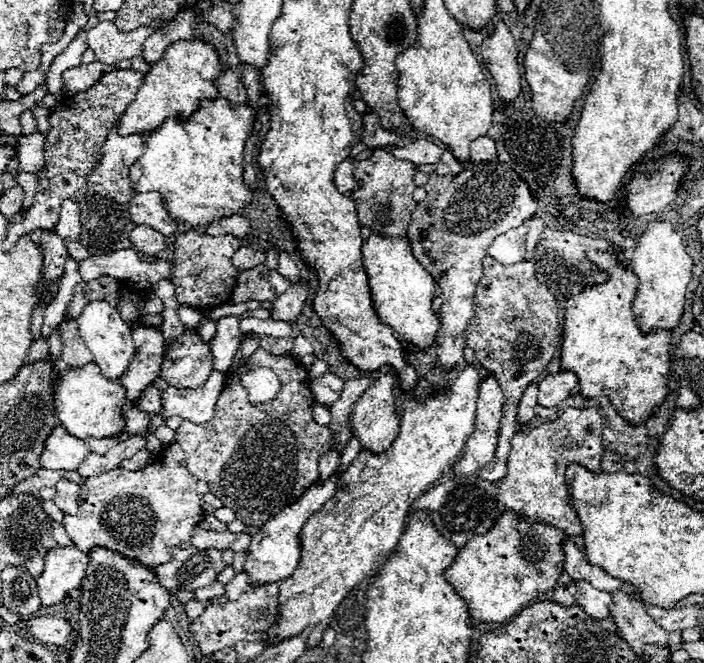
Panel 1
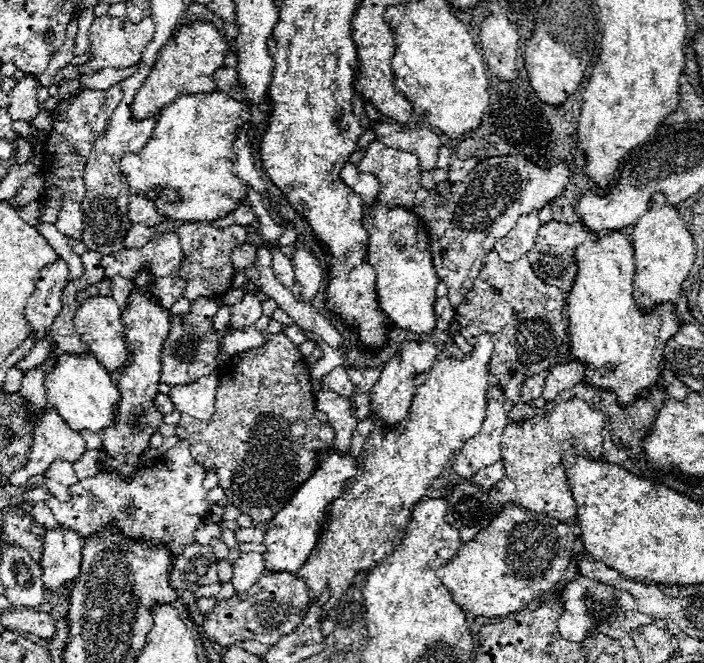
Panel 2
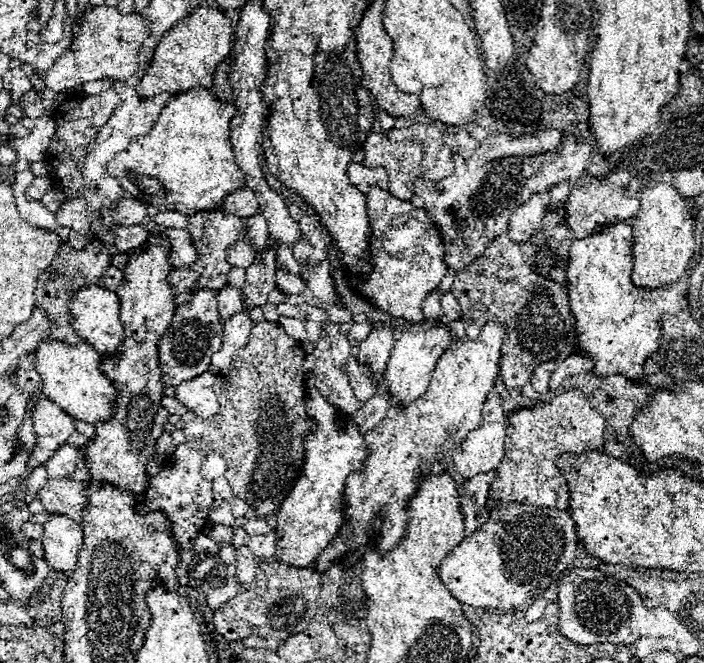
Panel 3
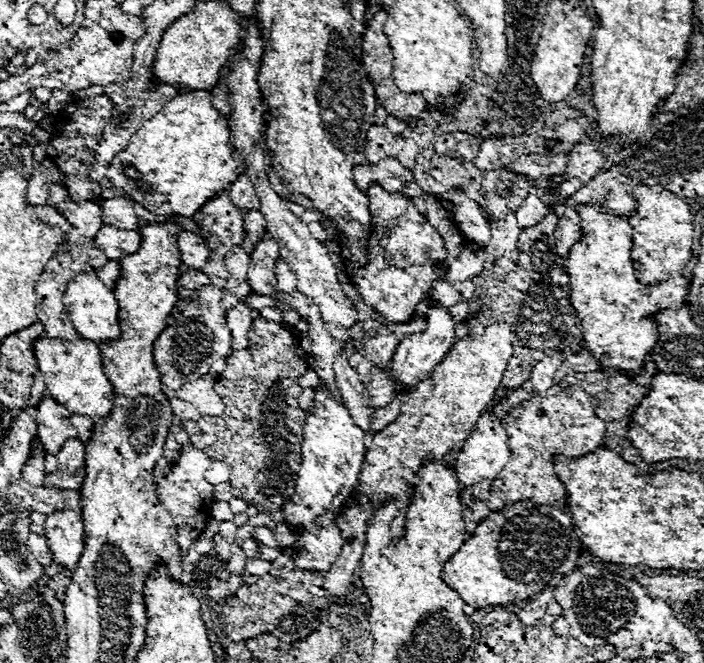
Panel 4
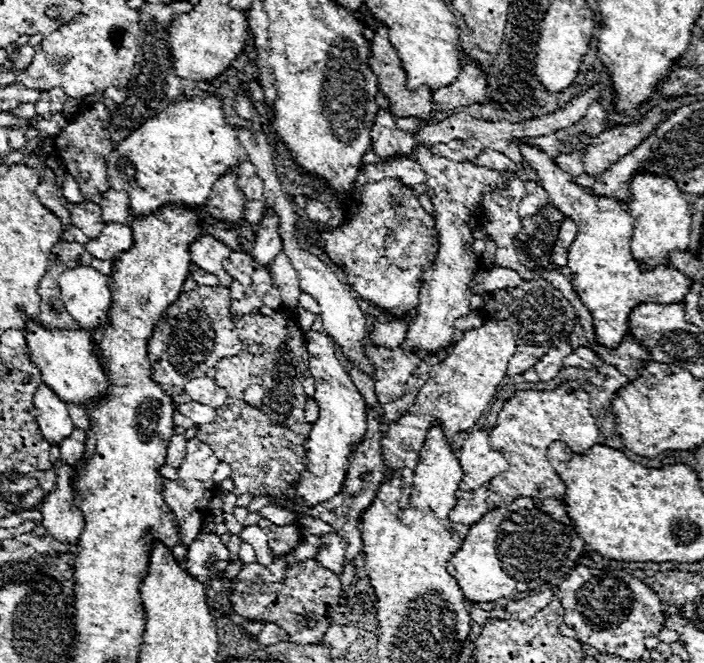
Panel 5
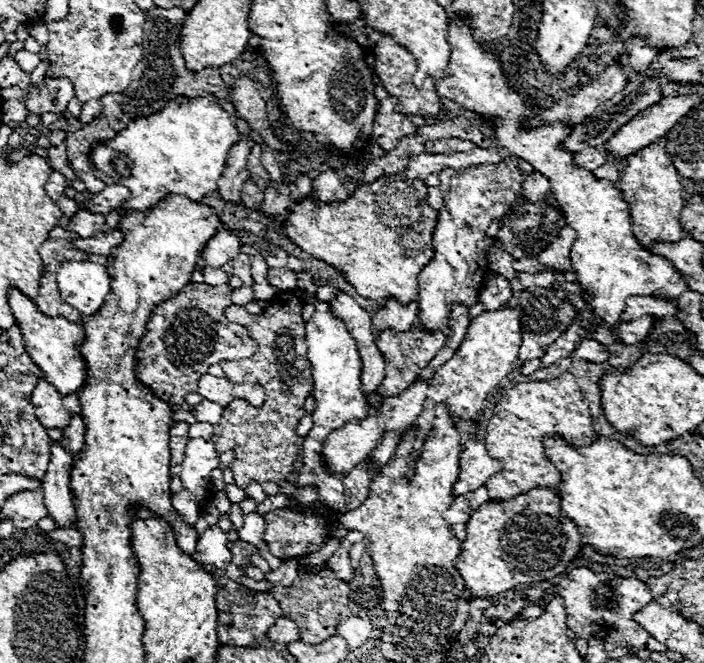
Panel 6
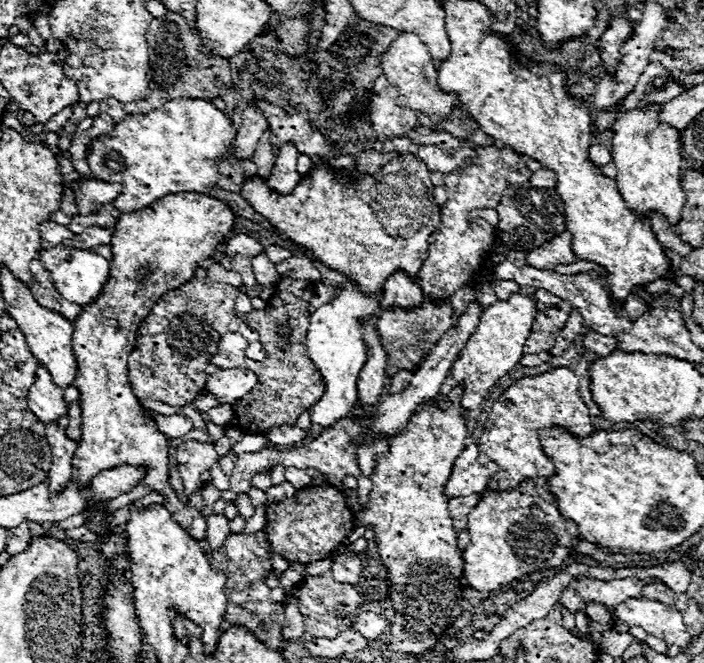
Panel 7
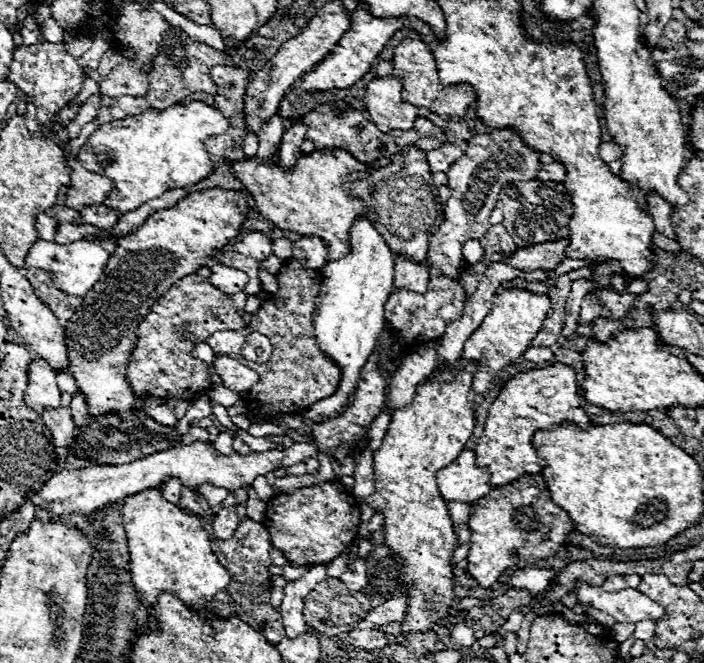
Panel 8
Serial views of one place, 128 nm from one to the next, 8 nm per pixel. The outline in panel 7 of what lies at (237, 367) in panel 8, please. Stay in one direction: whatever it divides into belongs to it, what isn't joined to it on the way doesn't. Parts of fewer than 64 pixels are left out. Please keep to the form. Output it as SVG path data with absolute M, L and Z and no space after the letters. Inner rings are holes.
M232 368L232 370L218 370L206 378L206 392L222 398L226 404L234 404L238 398L248 394L258 378L250 370Z

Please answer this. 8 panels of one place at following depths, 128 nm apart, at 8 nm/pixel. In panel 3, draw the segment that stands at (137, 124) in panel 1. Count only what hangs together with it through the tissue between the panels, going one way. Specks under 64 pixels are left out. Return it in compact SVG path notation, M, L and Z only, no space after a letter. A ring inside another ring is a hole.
M198 8L186 20L176 24L156 46L152 64L136 86L138 96L152 98L160 94L178 94L192 90L194 86L210 86L214 78L215 68L229 55L232 48L234 29L231 20L212 10L212 8Z

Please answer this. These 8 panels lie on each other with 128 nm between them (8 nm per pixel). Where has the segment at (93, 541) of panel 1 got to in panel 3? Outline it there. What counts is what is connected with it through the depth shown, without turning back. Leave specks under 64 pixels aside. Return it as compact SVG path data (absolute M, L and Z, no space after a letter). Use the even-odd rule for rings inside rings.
M182 442L164 460L162 470L158 474L148 475L148 484L146 484L146 490L142 494L142 502L136 504L136 510L142 514L162 512L170 522L172 540L176 542L176 546L180 550L190 550L194 536L200 534L200 530L204 528L208 512L212 508L212 484L206 480L213 481L223 476L226 469L226 460L220 454L213 452L202 456L196 450L192 450L186 442ZM150 478L154 478L154 482L150 482ZM48 480L46 486L38 492L44 508L56 516L68 516L74 522L80 522L86 512L86 484L90 482L72 482L72 480ZM152 498L158 498L158 500L152 500Z

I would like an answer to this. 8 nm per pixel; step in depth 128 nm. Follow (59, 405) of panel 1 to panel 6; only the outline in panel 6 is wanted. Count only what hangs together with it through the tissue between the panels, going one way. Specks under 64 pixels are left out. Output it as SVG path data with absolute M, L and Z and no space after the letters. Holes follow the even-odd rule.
M10 290L8 302L10 302L14 318L18 318L18 328L22 330L22 336L26 338L26 350L32 362L46 374L46 382L50 382L64 396L80 390L86 384L86 376L88 376L86 362L78 350L80 342L86 338L84 328L66 318L44 316L36 308L36 304L28 300L24 294L20 294L18 290Z

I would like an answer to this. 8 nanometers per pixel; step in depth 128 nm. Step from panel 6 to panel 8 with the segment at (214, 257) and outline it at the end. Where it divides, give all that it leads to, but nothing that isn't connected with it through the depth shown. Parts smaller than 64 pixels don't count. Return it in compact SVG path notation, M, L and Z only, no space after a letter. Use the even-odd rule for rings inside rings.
M246 232L246 234L234 244L234 250L260 262L260 260L264 260L266 256L272 254L272 238L268 238L268 236L262 234L262 232Z

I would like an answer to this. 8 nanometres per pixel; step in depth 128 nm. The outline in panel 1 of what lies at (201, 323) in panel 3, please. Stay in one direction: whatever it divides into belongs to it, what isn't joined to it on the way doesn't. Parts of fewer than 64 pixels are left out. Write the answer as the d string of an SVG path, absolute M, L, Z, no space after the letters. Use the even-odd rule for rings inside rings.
M186 330L164 354L160 378L174 388L202 386L212 374L212 354L196 330Z

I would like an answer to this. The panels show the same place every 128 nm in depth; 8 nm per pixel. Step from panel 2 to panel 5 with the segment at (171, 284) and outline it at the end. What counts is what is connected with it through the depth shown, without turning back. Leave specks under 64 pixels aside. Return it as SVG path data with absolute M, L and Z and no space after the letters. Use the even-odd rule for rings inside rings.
M192 270L190 272L190 276L194 278L194 282L198 284L198 286L218 286L218 278L214 276L214 274L208 274L208 272L204 272L204 270Z

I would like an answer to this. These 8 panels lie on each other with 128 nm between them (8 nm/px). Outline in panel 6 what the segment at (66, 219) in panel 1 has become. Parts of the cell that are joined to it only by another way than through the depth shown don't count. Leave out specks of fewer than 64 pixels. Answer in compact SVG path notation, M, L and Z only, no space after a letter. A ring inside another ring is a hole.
M78 210L70 224L68 224L68 230L80 234L80 238L88 238L88 236L94 236L96 232L106 232L106 230L112 230L116 224L110 224L108 222L108 216L102 216L102 214L92 214L88 210Z

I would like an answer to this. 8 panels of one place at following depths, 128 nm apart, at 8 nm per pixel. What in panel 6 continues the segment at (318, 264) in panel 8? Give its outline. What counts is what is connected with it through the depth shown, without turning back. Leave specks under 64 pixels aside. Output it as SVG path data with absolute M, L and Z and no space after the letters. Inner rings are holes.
M270 268L268 270L268 284L276 290L276 292L282 292L282 290L292 290L296 286L296 274L294 272L286 272L286 270L276 270L276 268Z

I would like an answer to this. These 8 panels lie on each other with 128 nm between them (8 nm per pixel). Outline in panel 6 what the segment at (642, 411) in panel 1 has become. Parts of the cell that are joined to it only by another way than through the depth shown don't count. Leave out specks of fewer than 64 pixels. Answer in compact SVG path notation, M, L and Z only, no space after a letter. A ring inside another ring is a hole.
M450 20L448 42L452 48L452 58L448 66L448 76L436 82L436 92L440 98L452 100L466 110L472 110L480 116L498 116L494 126L496 140L500 146L510 150L514 156L532 164L532 168L540 174L546 174L550 180L550 192L562 206L566 214L568 226L576 230L576 242L572 246L570 264L576 272L578 284L590 296L590 306L594 314L602 318L608 330L616 332L622 322L622 310L626 298L630 296L662 296L666 300L676 300L680 294L688 292L686 280L666 258L658 258L656 254L642 250L632 234L632 216L628 212L628 204L622 200L622 194L608 180L596 180L588 170L572 164L572 152L558 148L562 138L570 134L570 126L554 124L544 126L542 130L524 132L520 130L520 122L530 112L526 96L520 92L512 92L502 76L498 56L486 48L482 48L472 38L472 28L462 20Z

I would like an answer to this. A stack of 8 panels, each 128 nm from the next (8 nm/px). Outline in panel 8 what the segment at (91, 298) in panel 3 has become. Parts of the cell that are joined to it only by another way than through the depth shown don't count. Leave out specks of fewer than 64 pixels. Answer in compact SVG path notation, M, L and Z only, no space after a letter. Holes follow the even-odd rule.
M38 240L26 256L26 268L36 266L46 272L52 272L58 278L58 290L62 290L66 294L74 294L74 296L84 296L98 282L108 258L110 258L110 254L98 242L78 240L78 242L70 242L70 244L56 244L56 242Z

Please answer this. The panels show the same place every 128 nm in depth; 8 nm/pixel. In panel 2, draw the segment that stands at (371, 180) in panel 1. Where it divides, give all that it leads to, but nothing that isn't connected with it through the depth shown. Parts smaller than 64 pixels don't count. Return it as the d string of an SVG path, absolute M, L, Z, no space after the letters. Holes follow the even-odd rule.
M374 140L366 148L364 158L356 166L358 166L358 170L362 170L366 174L378 174L380 192L374 198L374 204L384 204L388 208L392 208L392 206L404 206L406 210L414 208L414 194L416 194L416 190L420 190L420 184L418 184L420 168L418 168L418 158L414 154L388 148L382 142ZM400 180L404 180L404 182L400 182Z

